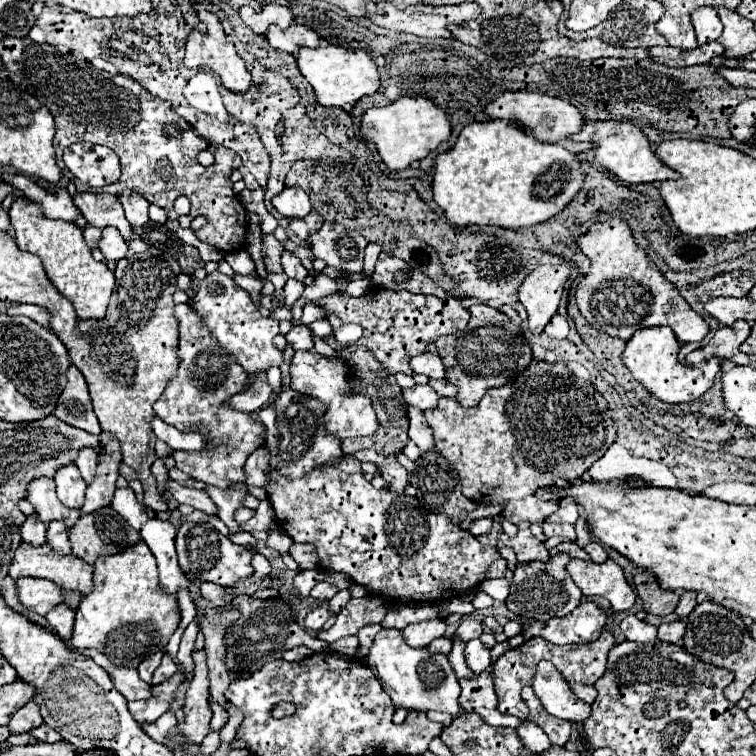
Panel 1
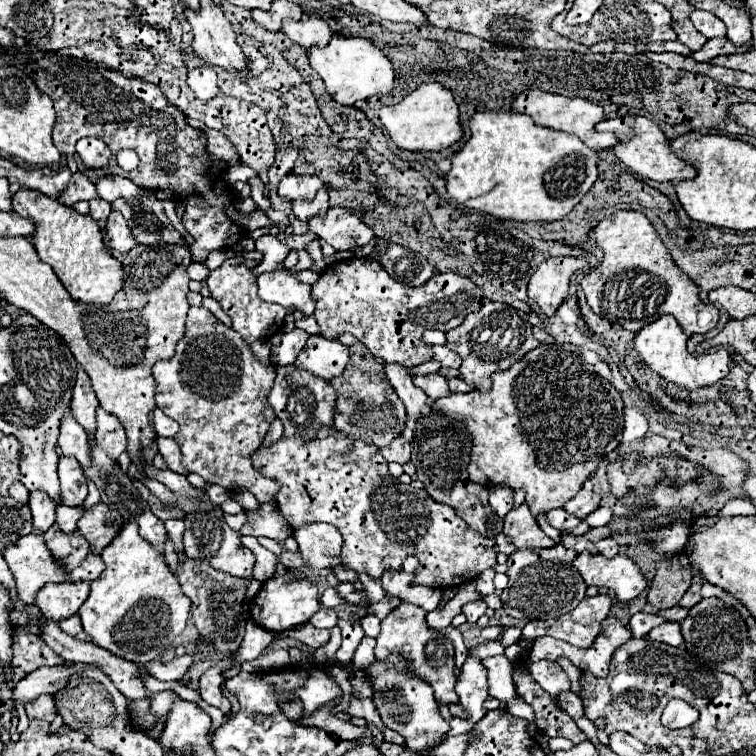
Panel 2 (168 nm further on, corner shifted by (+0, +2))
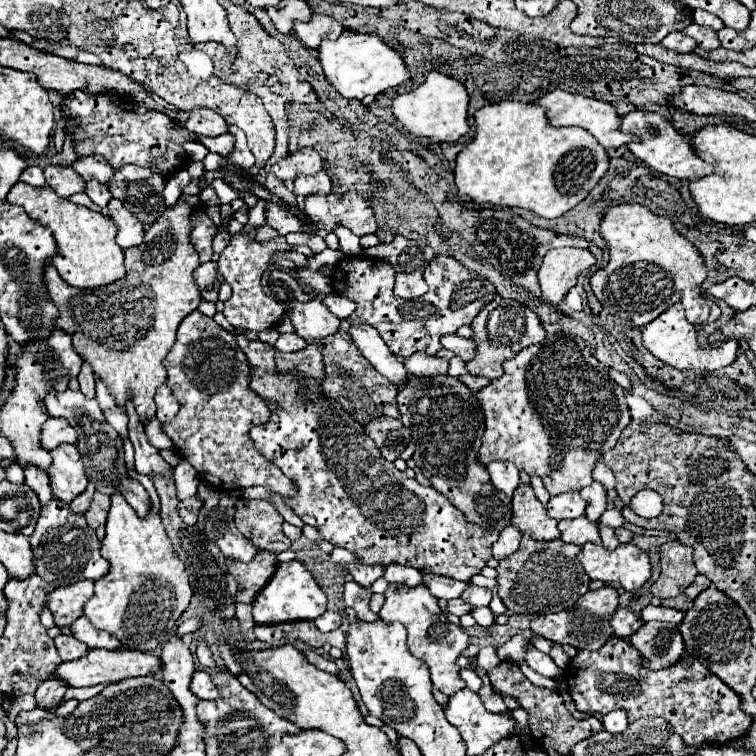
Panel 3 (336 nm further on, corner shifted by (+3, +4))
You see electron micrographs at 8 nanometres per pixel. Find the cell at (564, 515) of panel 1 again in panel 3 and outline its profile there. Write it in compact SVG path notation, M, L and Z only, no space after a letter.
M593 482L593 484L589 484L587 488L583 488L581 490L581 496L587 500L587 512L585 512L585 516L589 518L589 520L599 520L599 516L605 512L605 508L607 508L607 492L605 492L605 488L603 488L603 484L601 482Z

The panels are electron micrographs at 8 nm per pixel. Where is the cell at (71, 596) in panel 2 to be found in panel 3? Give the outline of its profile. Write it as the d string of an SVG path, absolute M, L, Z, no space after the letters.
M81 580L67 588L57 588L51 592L49 610L57 626L71 626L79 616L83 616L85 602L93 596L93 580Z

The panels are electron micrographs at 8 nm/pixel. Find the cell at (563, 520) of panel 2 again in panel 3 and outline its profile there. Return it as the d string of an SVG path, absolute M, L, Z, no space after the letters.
M565 492L561 496L553 496L547 504L547 512L557 518L579 518L585 514L585 500L579 492Z

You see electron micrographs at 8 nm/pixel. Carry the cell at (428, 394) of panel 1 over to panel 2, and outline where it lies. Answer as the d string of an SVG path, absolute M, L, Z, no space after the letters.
M428 374L428 376L414 376L414 386L418 386L422 392L426 392L428 398L436 400L436 398L444 398L450 390L448 390L448 382L444 376L440 374Z

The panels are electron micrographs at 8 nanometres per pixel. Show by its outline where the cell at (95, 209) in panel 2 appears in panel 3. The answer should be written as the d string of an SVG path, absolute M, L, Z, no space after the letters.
M91 180L91 182L85 184L85 194L87 194L97 206L101 206L101 208L105 208L107 202L109 202L109 198L111 198L109 188L107 188L105 184L97 182L97 180Z

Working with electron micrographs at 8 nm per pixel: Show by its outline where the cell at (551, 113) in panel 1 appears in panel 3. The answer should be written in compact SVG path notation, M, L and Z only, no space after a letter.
M553 90L545 96L541 96L537 102L547 110L551 126L581 126L581 128L589 130L605 148L617 148L617 146L623 146L623 144L629 144L631 140L635 140L633 134L621 132L621 116L617 114L615 106L609 102L587 98L581 94L571 94L565 90Z

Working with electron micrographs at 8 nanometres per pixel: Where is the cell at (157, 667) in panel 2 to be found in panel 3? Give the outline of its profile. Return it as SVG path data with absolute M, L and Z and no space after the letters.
M111 683L98 684L97 686L92 687L82 687L82 688L73 688L69 687L65 692L63 700L77 699L78 701L86 700L92 698L93 696L99 694L105 686Z

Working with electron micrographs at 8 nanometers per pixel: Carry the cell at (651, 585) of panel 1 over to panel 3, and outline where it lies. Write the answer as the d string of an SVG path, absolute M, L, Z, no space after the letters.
M677 544L661 548L661 576L651 586L653 596L673 598L681 594L697 576L693 564L693 548Z

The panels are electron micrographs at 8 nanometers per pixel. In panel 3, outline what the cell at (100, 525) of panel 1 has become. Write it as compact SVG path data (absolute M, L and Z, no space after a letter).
M95 492L95 498L93 498L89 510L85 512L85 518L87 518L89 526L95 530L95 534L99 536L99 540L103 540L103 536L105 536L107 512L109 512L109 496Z

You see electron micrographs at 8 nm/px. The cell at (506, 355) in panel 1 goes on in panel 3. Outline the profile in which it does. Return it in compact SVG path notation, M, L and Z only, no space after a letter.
M499 296L499 300L493 300L491 304L487 304L487 308L483 308L483 312L479 312L479 316L475 316L471 326L473 326L471 338L477 342L477 354L467 364L467 372L473 376L485 376L489 380L503 376L503 366L501 366L503 360L515 356L529 344L543 342L547 336L541 326L539 316L531 308L527 308L525 304L521 304L517 300L511 300L511 298L507 300L501 296Z

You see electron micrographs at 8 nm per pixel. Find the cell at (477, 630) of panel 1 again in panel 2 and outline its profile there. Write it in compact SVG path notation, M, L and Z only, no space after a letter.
M484 600L468 602L466 606L462 606L462 612L468 618L468 624L476 624L476 620L486 612L486 602Z

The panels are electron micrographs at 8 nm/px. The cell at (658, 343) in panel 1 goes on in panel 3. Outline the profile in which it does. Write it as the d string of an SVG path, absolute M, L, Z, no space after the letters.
M675 304L671 306L667 312L659 314L653 322L649 322L643 328L643 346L661 362L675 366L679 370L719 370L723 366L729 366L735 358L737 358L737 350L739 350L739 342L737 340L725 340L719 346L701 346L697 342L697 330L695 326L685 318L685 310L683 306Z

